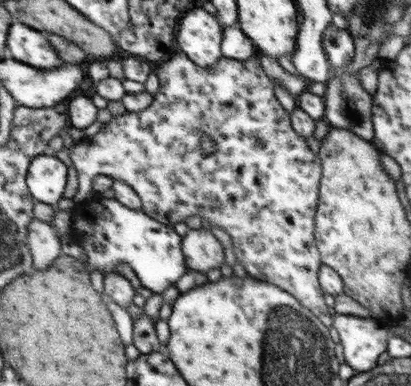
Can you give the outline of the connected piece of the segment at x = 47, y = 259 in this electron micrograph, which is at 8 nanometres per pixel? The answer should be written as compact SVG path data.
M41 219L30 223L27 243L34 253L36 270L47 269L63 256L60 236L51 224Z

